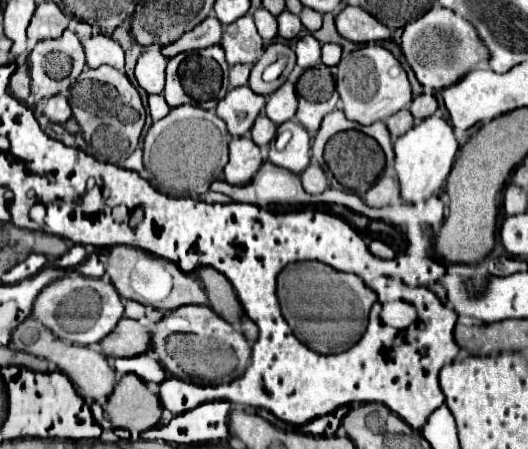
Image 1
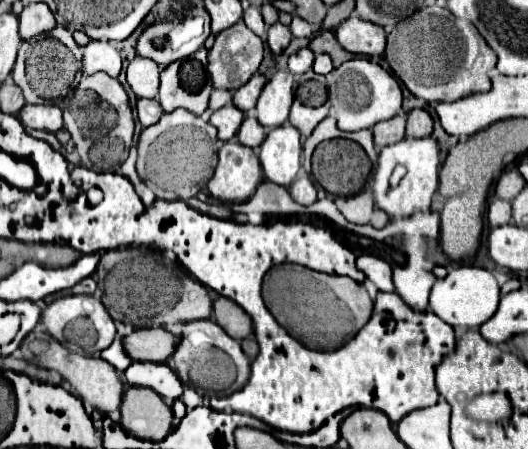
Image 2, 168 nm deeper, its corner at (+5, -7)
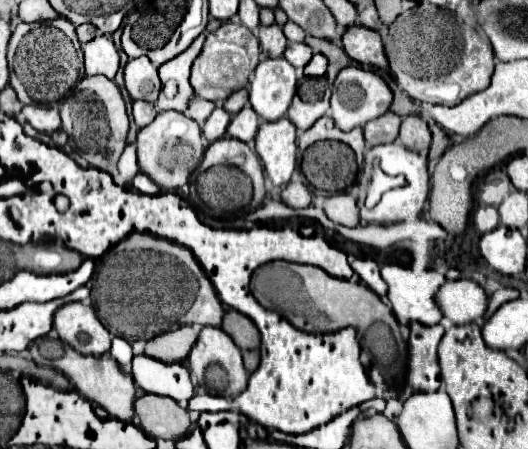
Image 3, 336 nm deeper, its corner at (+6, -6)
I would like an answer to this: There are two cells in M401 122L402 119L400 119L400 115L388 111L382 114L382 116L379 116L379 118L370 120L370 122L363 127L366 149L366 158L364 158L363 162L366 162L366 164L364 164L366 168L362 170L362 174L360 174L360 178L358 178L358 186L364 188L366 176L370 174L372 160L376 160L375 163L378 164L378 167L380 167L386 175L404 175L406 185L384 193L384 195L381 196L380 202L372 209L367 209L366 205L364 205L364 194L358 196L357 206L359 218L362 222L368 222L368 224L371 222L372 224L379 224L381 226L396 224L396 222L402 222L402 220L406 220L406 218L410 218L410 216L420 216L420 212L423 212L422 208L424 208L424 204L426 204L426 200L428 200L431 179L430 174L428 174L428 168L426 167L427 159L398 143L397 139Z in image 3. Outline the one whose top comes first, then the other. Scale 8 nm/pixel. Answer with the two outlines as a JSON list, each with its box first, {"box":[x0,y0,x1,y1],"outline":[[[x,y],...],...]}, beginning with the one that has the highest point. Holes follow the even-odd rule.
[{"box":[363,111,401,149],"outline":[[[391,111],[370,120],[363,127],[365,149],[397,141],[401,122],[400,115]]]},{"box":[357,141,431,226],"outline":[[[394,141],[391,144],[374,146],[367,149],[365,154],[366,158],[364,158],[363,162],[366,162],[366,164],[364,164],[366,168],[362,170],[362,174],[360,174],[360,178],[358,178],[358,186],[360,186],[360,188],[364,188],[364,184],[366,184],[366,176],[370,174],[372,160],[376,160],[375,163],[378,164],[378,167],[380,167],[386,175],[404,175],[406,185],[384,193],[384,195],[381,196],[380,202],[372,209],[367,209],[366,205],[364,205],[364,194],[358,196],[357,206],[360,220],[362,220],[362,222],[368,222],[368,224],[371,222],[372,224],[386,226],[396,224],[396,222],[402,222],[402,220],[406,220],[406,218],[410,218],[410,216],[420,216],[420,212],[423,212],[422,208],[424,208],[426,200],[428,200],[431,185],[430,174],[428,174],[428,168],[426,167],[427,159],[417,154],[417,152],[412,152],[412,150],[402,146],[398,141]]]}]

